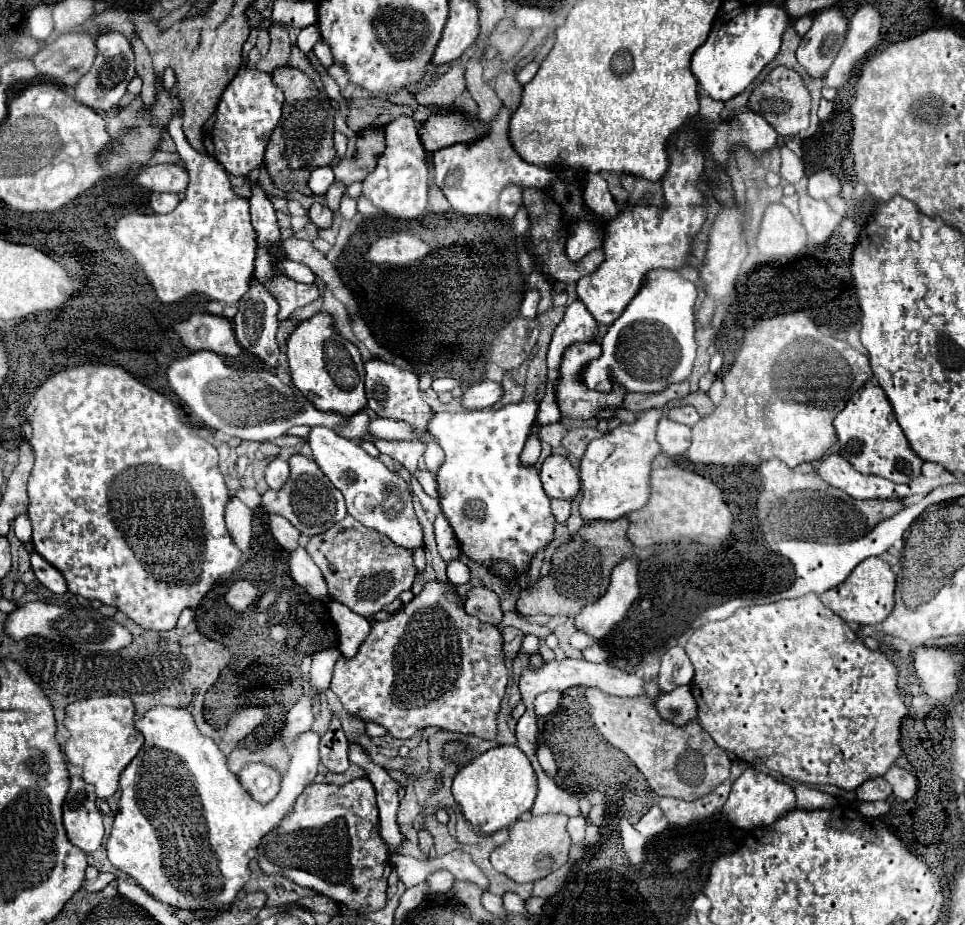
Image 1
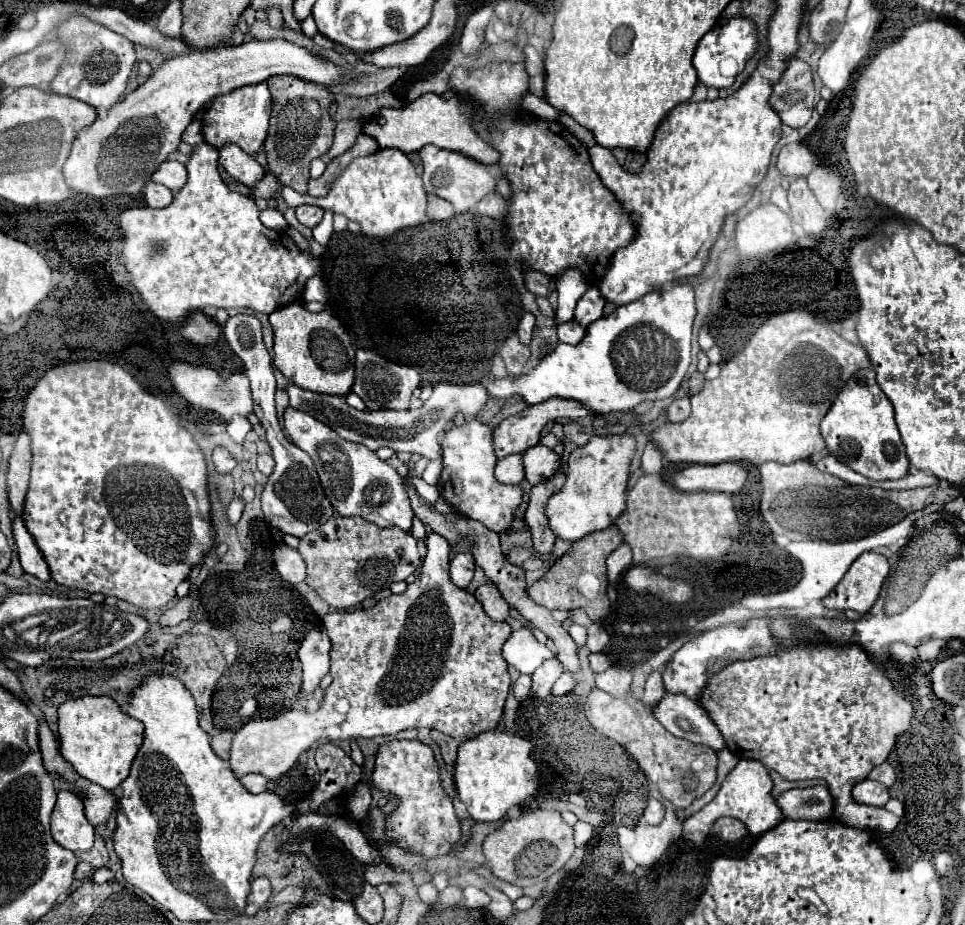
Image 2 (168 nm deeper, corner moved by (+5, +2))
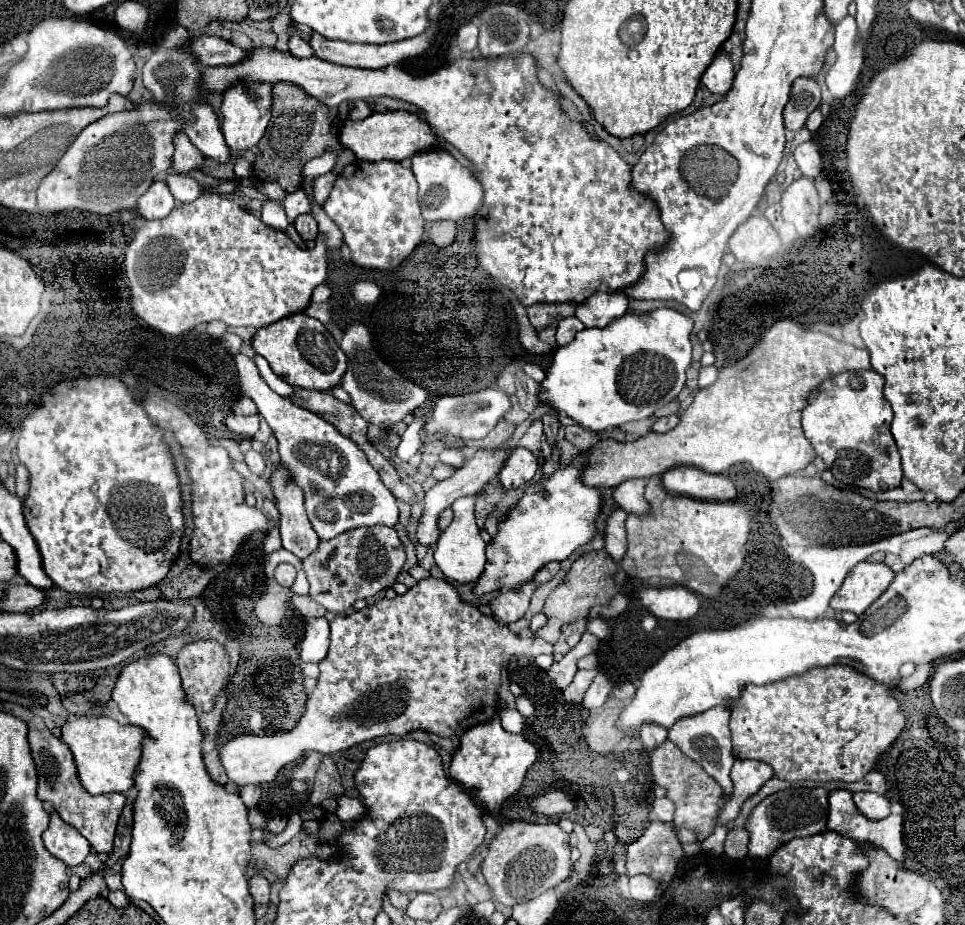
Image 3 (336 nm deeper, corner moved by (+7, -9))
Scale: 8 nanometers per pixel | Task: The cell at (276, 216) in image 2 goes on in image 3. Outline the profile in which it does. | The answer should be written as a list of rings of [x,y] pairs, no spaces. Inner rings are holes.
[[[265,202],[263,204],[263,214],[261,214],[261,220],[269,226],[269,228],[275,228],[275,230],[281,230],[285,232],[287,226],[289,226],[289,220],[285,216],[285,210],[283,210],[283,204],[281,202]]]

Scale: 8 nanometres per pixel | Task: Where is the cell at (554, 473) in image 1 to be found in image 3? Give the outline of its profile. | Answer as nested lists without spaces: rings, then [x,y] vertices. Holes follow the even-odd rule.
[[[515,448],[515,450],[511,450],[511,454],[507,458],[507,462],[499,474],[499,480],[505,490],[521,488],[533,480],[537,470],[539,470],[537,456],[525,448]]]

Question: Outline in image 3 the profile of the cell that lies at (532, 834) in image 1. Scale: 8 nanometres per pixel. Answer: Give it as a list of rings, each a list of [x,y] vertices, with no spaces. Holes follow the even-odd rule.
[[[509,822],[491,840],[489,852],[481,864],[481,872],[493,890],[497,902],[505,906],[515,906],[523,900],[531,900],[561,884],[571,870],[571,846],[569,834],[557,824],[529,824],[529,822]]]

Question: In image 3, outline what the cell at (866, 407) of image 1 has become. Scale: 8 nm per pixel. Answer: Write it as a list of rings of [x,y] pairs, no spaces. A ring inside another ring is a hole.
[[[873,370],[845,372],[841,376],[833,376],[831,380],[821,384],[821,388],[809,398],[803,410],[803,432],[807,440],[813,444],[817,456],[825,462],[827,470],[831,470],[833,476],[845,486],[859,486],[859,488],[879,492],[879,490],[897,488],[903,480],[901,456],[891,436],[893,412],[889,402],[883,396],[883,382],[885,380]]]

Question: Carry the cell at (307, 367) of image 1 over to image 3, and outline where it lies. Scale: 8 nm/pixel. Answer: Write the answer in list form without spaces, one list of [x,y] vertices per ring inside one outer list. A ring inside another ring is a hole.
[[[305,312],[291,314],[283,320],[277,320],[275,324],[269,324],[267,328],[259,328],[253,336],[253,350],[269,360],[271,370],[279,378],[303,390],[329,392],[341,384],[341,378],[347,370],[347,356],[343,354],[331,332]]]

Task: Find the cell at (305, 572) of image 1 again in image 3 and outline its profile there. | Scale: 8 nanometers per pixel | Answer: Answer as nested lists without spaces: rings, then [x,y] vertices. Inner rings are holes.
[[[279,564],[277,568],[275,568],[275,580],[281,584],[281,586],[285,586],[285,588],[291,588],[293,586],[293,582],[295,582],[295,576],[297,576],[297,570],[295,570],[295,566],[291,566],[291,564]]]

